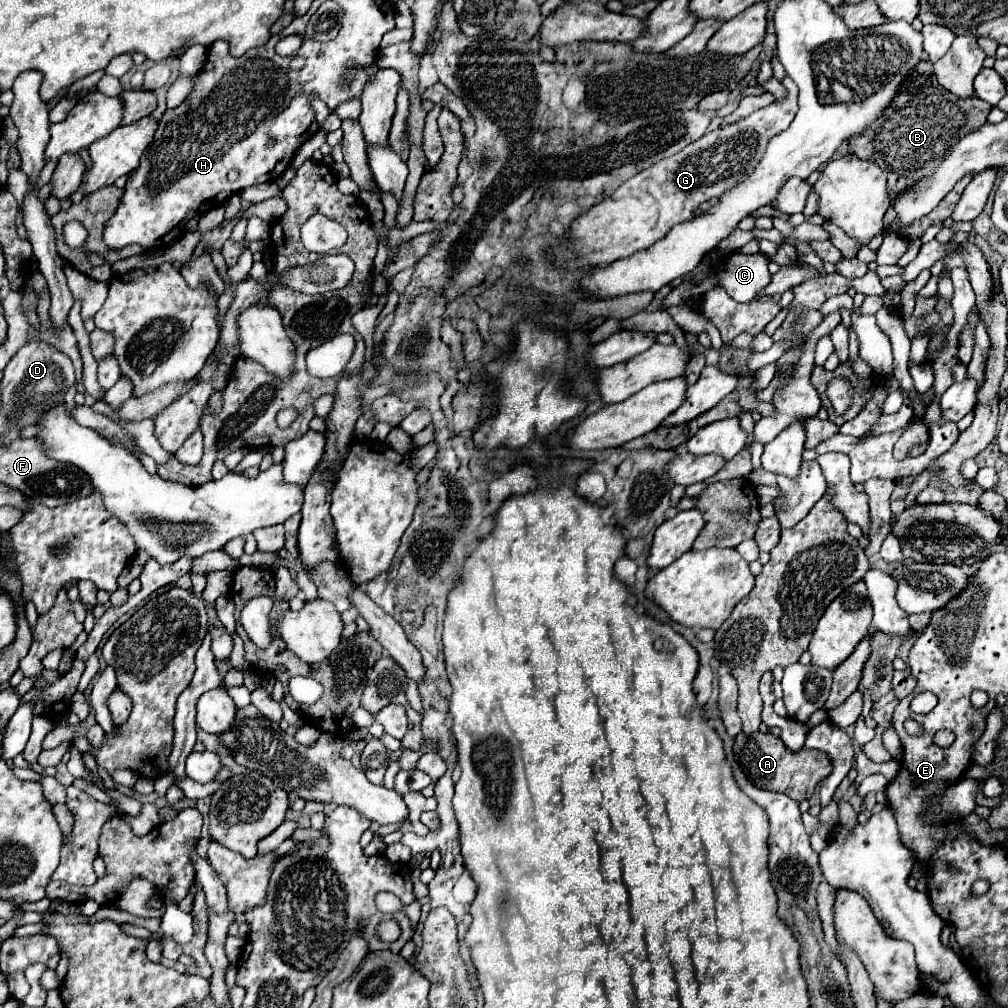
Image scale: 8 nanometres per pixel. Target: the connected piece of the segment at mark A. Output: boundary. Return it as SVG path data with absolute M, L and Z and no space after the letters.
M740 733L734 739L734 753L736 753L742 769L746 769L746 777L756 787L780 791L794 801L808 799L814 793L816 785L830 773L830 761L822 751L804 747L804 749L794 753L794 751L786 749L782 739L774 737L772 733L768 733L768 735L756 733L752 737L744 737L744 733Z

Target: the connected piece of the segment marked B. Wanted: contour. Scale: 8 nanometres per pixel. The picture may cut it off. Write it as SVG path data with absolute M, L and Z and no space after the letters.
M920 61L902 83L886 115L876 121L874 127L864 131L864 135L850 139L850 153L860 159L876 161L888 175L888 193L892 205L884 215L886 227L890 227L890 223L896 219L894 195L898 195L898 191L906 191L906 187L914 187L918 179L934 175L934 167L940 163L940 159L946 157L962 137L966 137L970 131L978 131L978 127L986 123L990 109L992 105L978 99L976 95L966 99L952 99L952 93L938 83L934 65L930 61Z

